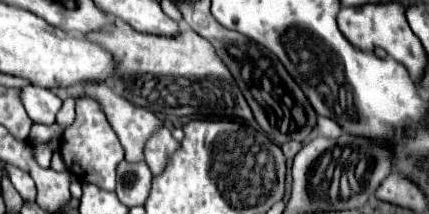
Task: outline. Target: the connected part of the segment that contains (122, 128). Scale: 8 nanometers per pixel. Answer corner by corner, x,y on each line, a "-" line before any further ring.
85,83
85,95
87,93
95,93
95,101
119,135
125,149
125,159
129,163
143,161
145,141
161,125
159,119
151,111
115,95
107,83

